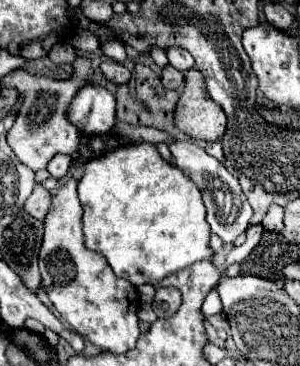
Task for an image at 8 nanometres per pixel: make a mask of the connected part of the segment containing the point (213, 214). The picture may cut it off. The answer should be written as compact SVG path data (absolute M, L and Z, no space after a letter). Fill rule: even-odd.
M172 141L168 147L176 161L176 167L180 171L184 171L200 189L202 201L204 201L206 213L208 213L206 221L208 221L212 233L218 235L224 243L232 243L240 233L244 233L248 229L253 216L253 209L250 207L246 195L242 193L238 179L234 175L230 175L220 161L212 159L202 147L194 145L190 141Z

